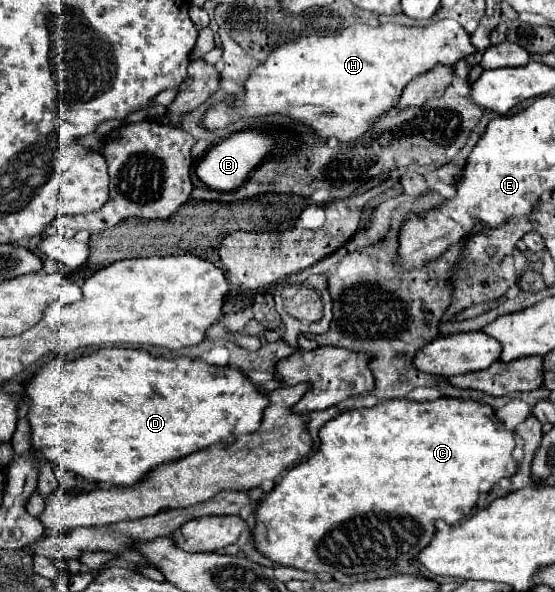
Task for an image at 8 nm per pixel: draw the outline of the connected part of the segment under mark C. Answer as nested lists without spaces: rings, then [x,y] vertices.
[[[441,397],[441,399],[425,401],[425,403],[411,403],[411,401],[403,401],[403,399],[393,399],[393,401],[385,401],[385,403],[379,403],[369,409],[363,407],[363,409],[345,411],[321,427],[319,441],[321,443],[319,443],[317,451],[311,453],[311,457],[307,461],[289,469],[281,477],[281,483],[277,483],[271,489],[271,493],[259,503],[259,507],[255,509],[255,525],[253,525],[255,549],[261,555],[265,555],[267,559],[271,559],[277,565],[285,565],[285,567],[293,567],[293,569],[301,569],[301,571],[311,571],[311,573],[359,575],[359,573],[387,569],[393,563],[413,559],[435,535],[433,521],[443,519],[445,523],[453,525],[459,519],[467,517],[473,511],[473,507],[479,499],[479,493],[491,491],[491,487],[499,479],[511,477],[517,469],[517,463],[511,457],[511,453],[515,449],[515,433],[511,433],[503,427],[503,423],[497,419],[495,411],[489,405],[479,405],[473,399],[459,401],[459,399],[451,399],[451,397]]]

